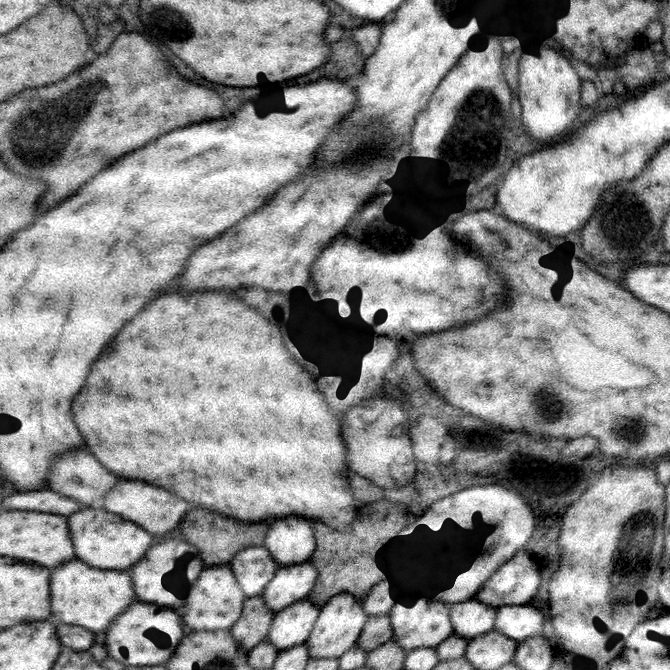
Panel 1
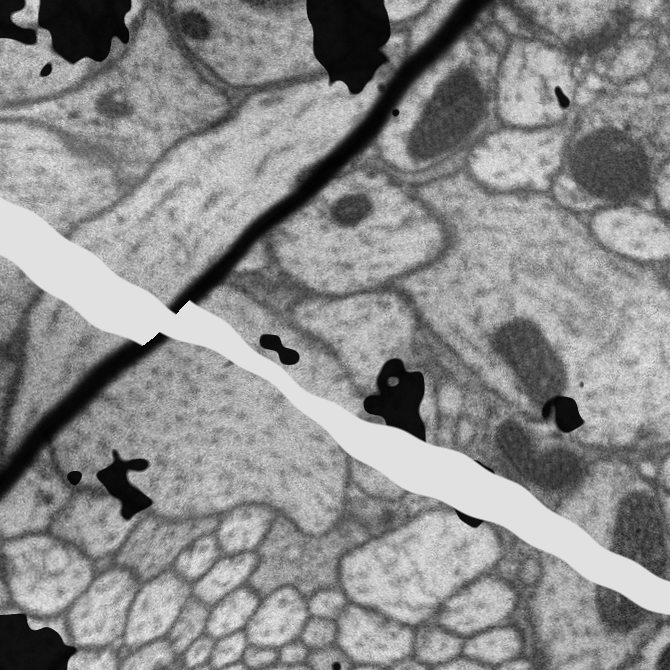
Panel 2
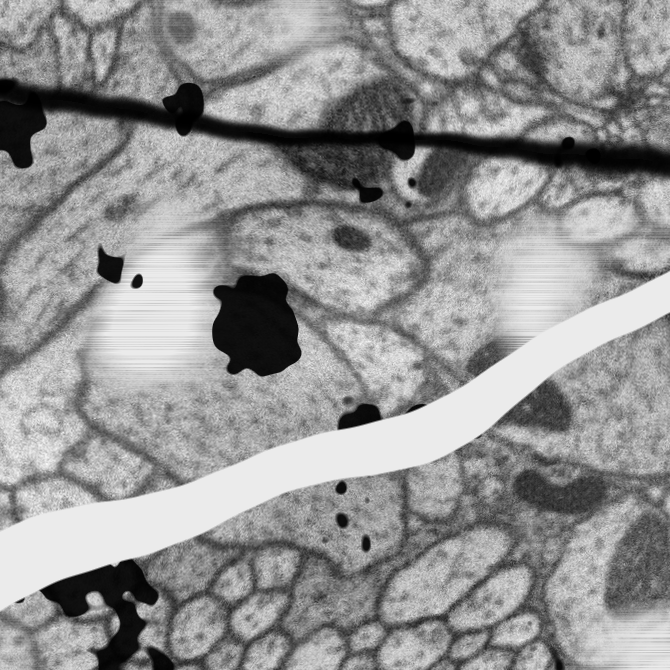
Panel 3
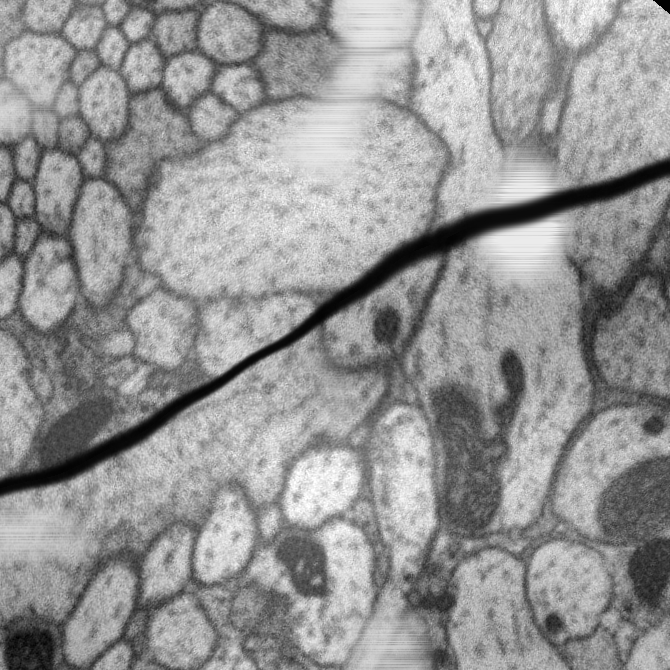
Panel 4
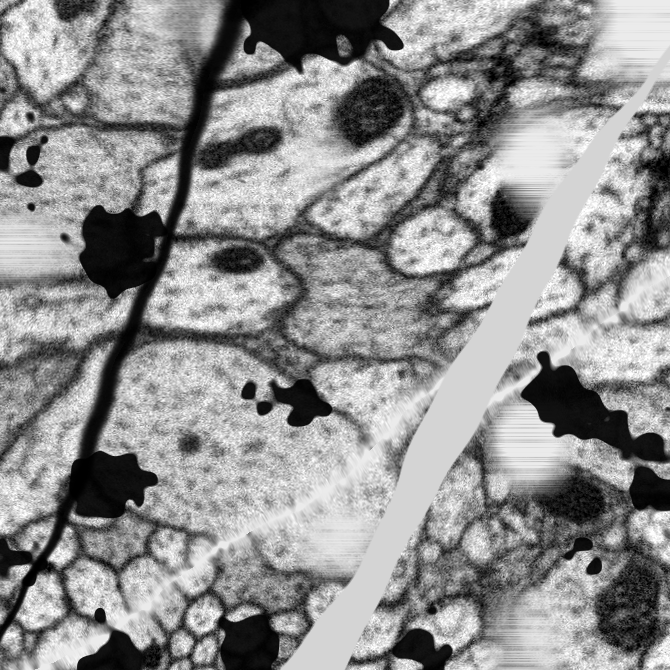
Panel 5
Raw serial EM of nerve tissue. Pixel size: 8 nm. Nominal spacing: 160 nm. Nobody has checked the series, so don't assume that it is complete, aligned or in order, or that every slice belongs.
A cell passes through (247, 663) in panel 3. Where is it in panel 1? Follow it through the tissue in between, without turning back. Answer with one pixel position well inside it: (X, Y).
(292, 626)

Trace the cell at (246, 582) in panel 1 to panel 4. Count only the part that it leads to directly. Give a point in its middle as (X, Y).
(236, 83)

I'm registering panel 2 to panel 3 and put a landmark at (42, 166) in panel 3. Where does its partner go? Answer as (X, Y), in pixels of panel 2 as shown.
(83, 187)

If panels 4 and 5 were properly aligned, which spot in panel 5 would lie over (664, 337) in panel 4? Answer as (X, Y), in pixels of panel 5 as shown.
(112, 85)

